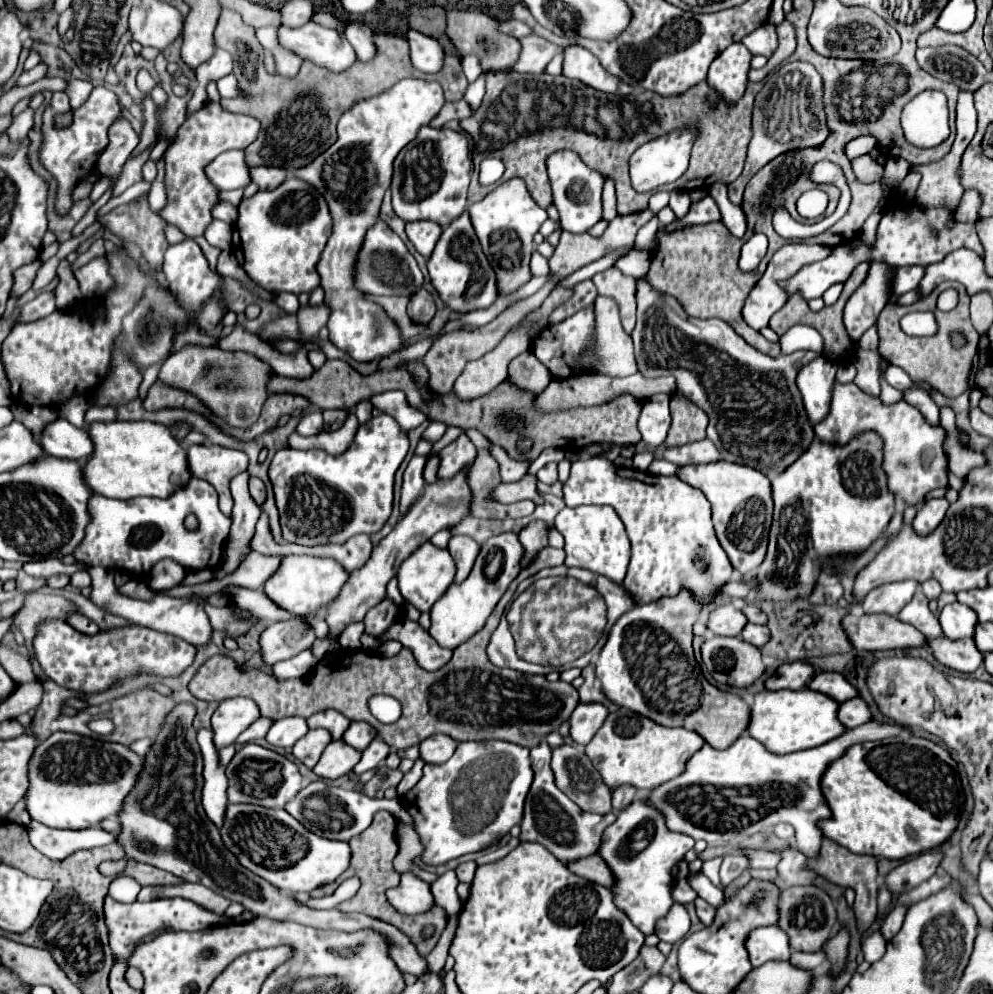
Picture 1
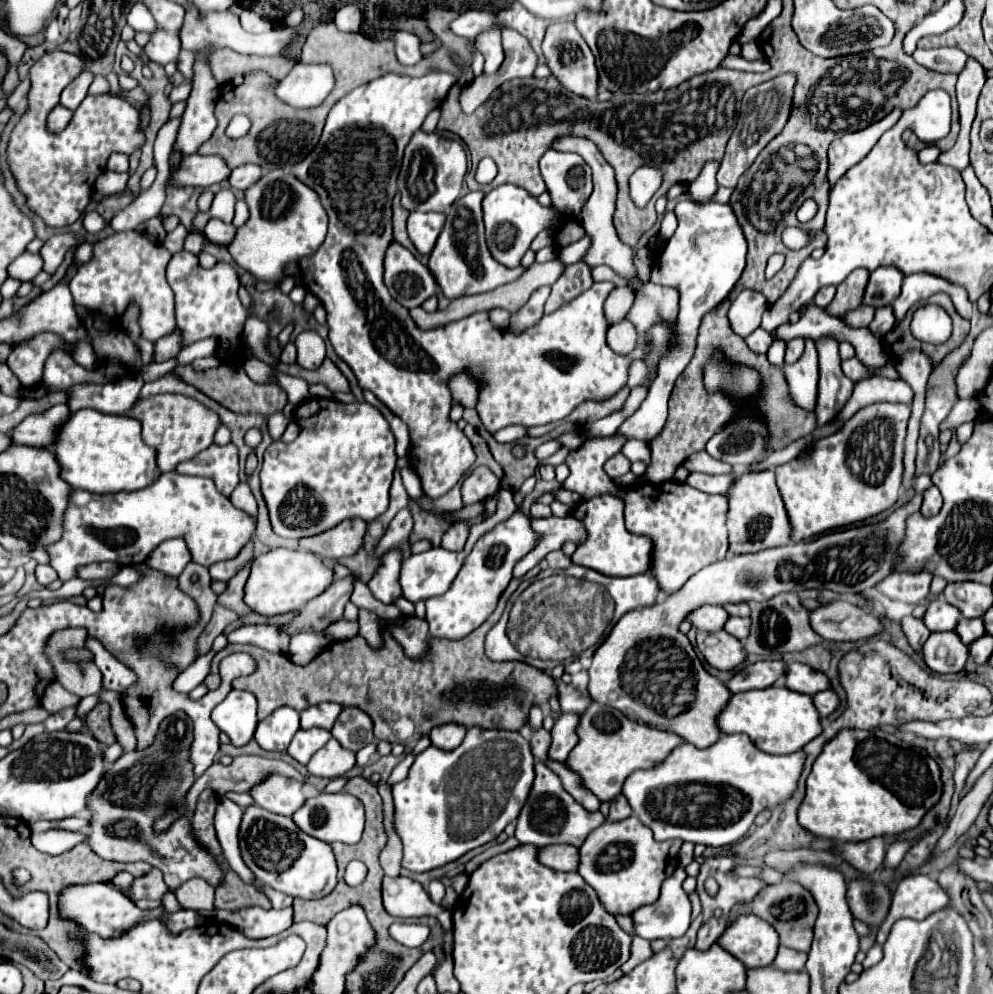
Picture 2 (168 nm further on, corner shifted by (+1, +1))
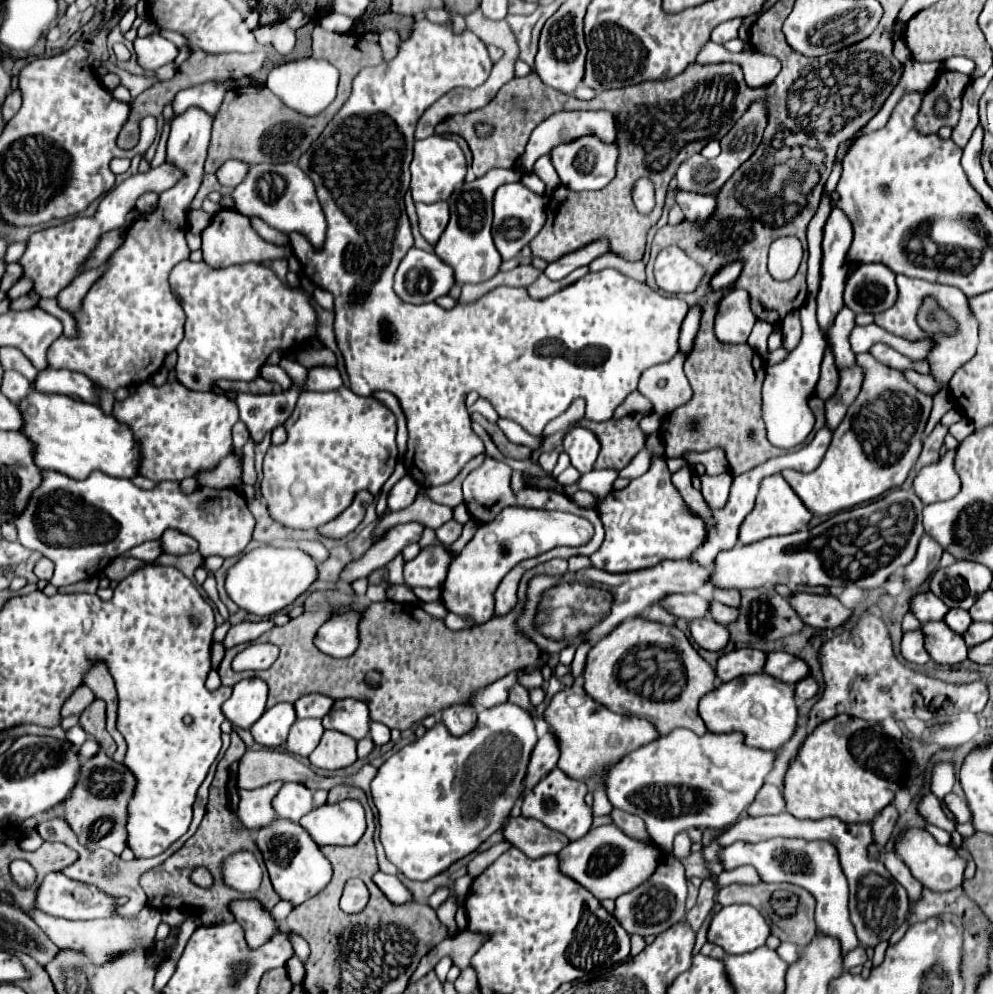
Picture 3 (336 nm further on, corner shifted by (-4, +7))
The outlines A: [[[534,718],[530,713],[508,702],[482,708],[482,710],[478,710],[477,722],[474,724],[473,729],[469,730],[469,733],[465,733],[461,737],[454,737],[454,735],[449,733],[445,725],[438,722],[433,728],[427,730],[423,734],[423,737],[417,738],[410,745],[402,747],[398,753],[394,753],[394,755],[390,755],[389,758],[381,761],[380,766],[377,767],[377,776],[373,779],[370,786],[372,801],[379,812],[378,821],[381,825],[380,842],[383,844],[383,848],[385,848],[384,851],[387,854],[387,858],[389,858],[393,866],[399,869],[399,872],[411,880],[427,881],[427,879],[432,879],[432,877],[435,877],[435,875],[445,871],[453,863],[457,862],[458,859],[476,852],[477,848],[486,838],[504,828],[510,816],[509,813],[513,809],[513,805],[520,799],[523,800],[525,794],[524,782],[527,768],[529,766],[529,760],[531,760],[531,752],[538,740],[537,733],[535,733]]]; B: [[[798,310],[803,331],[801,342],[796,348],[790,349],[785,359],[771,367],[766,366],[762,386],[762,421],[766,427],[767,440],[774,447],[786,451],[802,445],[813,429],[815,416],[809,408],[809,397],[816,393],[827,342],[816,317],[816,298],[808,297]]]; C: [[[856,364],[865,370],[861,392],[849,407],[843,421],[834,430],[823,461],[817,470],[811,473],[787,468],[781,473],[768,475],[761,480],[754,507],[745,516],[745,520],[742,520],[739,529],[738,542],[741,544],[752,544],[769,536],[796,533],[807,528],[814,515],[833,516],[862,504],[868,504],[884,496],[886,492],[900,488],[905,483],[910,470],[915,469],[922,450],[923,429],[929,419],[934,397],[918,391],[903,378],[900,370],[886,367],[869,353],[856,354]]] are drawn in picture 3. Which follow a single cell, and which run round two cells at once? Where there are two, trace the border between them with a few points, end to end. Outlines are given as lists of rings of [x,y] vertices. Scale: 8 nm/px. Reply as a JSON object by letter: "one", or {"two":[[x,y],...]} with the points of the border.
{"A":"one","B":"one","C":{"two":[[779,474],[801,503],[813,515]]}}

